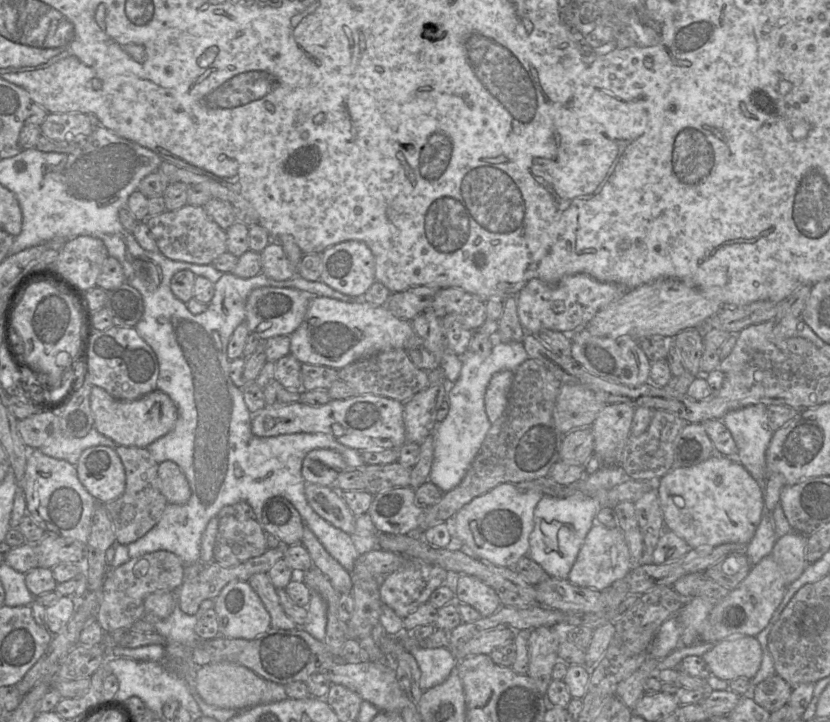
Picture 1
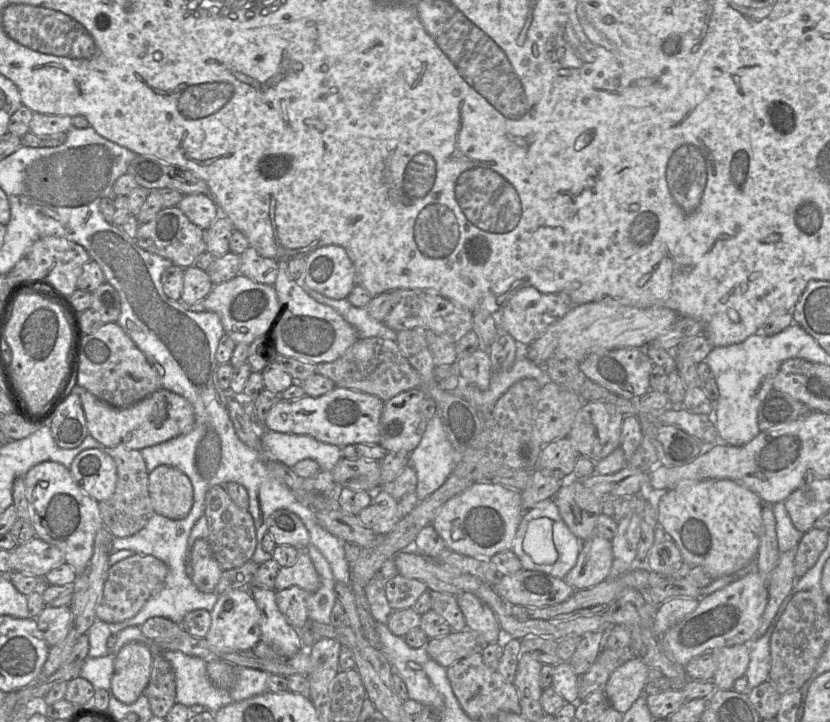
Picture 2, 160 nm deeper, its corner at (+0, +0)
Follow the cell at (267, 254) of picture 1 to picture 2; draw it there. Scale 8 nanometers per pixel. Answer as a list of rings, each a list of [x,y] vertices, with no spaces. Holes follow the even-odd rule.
[[[252,247],[240,254],[240,260],[240,275],[261,284],[275,283],[279,267],[277,260],[261,256]]]

